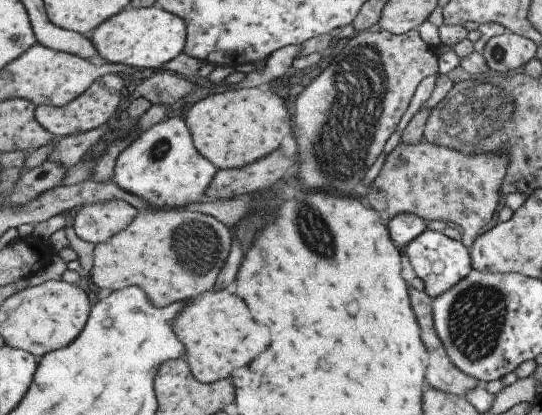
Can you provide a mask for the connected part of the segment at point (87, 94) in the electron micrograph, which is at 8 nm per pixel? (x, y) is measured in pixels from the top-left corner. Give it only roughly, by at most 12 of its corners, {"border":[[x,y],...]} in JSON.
{"border":[[97,77],[62,107],[35,106],[55,139],[106,124],[122,101],[122,79]]}

